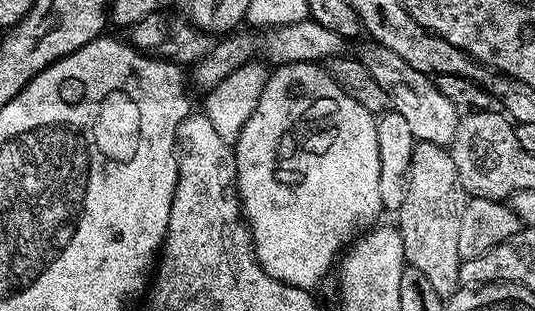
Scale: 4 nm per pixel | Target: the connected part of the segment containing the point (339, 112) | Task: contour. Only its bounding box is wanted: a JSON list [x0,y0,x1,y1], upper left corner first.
[232,61,384,290]

